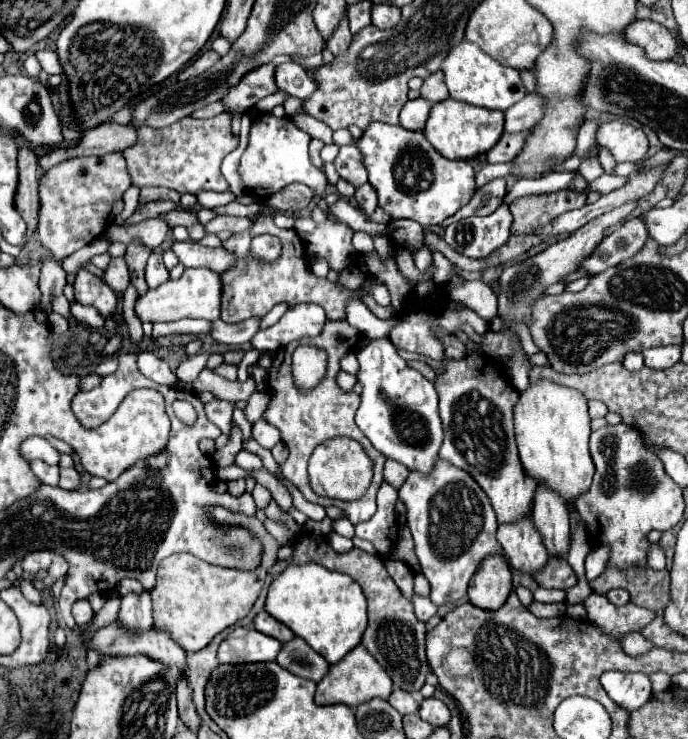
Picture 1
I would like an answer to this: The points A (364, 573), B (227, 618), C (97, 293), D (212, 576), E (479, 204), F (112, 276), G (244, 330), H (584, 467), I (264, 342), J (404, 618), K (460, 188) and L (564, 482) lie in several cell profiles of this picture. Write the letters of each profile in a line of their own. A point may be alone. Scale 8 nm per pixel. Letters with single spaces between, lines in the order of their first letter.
A J
B D
C
E
F
G
H L
I
K

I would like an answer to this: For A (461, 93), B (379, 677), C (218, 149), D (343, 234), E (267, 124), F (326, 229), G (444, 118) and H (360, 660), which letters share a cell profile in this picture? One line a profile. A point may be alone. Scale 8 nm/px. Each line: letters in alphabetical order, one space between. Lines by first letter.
A
B H
C
D F
E
G

